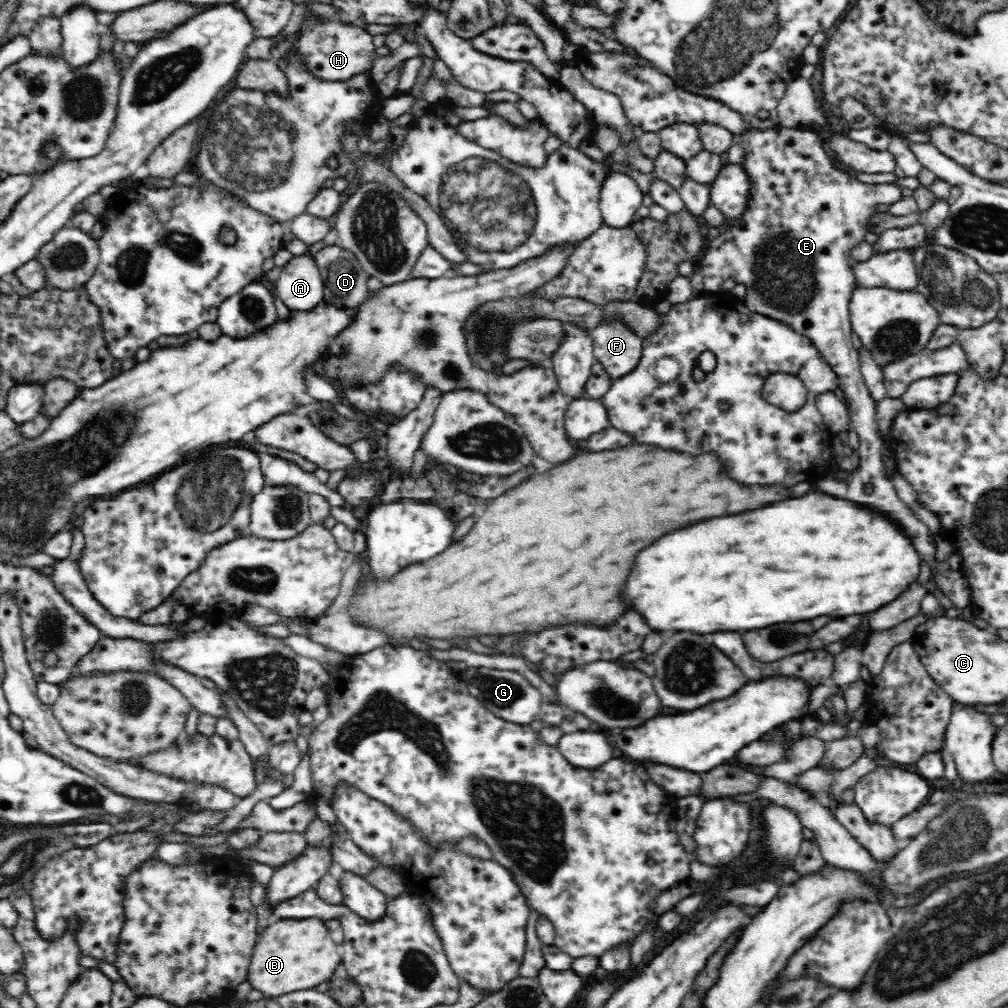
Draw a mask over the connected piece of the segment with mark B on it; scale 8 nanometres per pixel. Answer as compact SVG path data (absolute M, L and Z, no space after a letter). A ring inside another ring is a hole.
M275 919L259 934L246 981L264 996L280 998L283 994L311 989L328 981L342 962L338 944L330 940L324 919Z

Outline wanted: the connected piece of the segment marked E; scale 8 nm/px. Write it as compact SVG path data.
M778 124L778 128L746 128L746 132L736 132L734 140L744 148L746 156L746 176L749 178L749 194L746 195L745 209L740 215L729 219L729 227L725 228L717 238L706 245L700 261L699 272L703 276L704 290L717 291L727 279L734 278L737 284L746 284L746 308L752 312L763 314L782 321L790 329L805 337L818 349L823 360L832 368L838 377L840 390L846 398L846 407L850 412L850 430L858 432L860 468L854 472L842 472L840 476L828 474L820 480L820 490L832 494L842 500L858 502L864 508L872 508L882 512L886 518L896 522L910 538L912 546L918 554L930 564L934 564L935 536L927 524L924 524L908 508L905 502L896 496L895 486L886 476L886 466L882 458L882 437L876 424L877 403L872 399L859 368L859 352L852 345L852 326L849 325L849 298L856 287L854 262L850 260L850 250L858 246L868 232L868 224L872 214L876 214L876 206L893 204L902 200L901 187L895 183L864 184L852 178L848 172L838 168L836 160L824 152L822 139L824 135L815 134L801 128L786 128Z

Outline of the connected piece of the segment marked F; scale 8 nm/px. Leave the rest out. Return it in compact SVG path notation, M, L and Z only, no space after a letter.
M618 315L602 316L591 336L596 361L612 379L636 369L642 355L642 339Z

